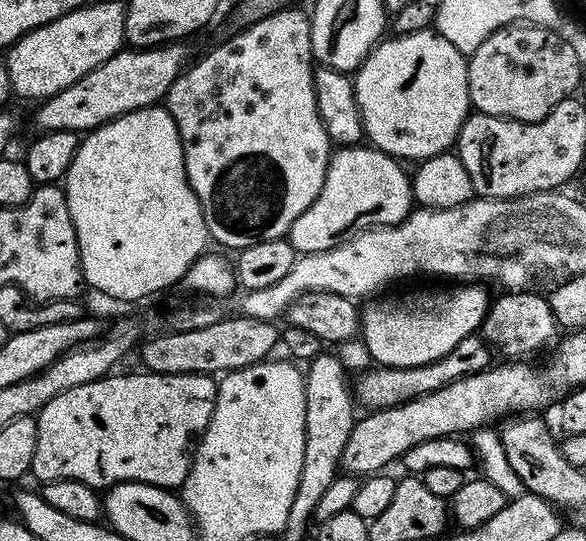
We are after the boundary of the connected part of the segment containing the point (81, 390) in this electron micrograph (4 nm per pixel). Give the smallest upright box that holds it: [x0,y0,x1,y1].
[31,372,217,491]

